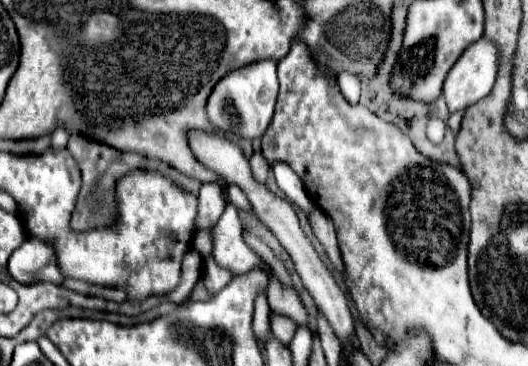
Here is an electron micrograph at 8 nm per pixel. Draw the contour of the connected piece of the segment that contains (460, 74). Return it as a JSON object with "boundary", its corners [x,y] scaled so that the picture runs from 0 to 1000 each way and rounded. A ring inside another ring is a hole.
{"boundary":[[[909,104],[905,115],[890,120],[845,208],[837,257],[841,257],[848,301],[852,306],[883,301],[886,290],[902,284],[909,268],[924,262],[924,251],[932,246],[936,219],[939,219],[939,191],[943,191],[943,137],[939,137],[939,126],[920,104]]]}

